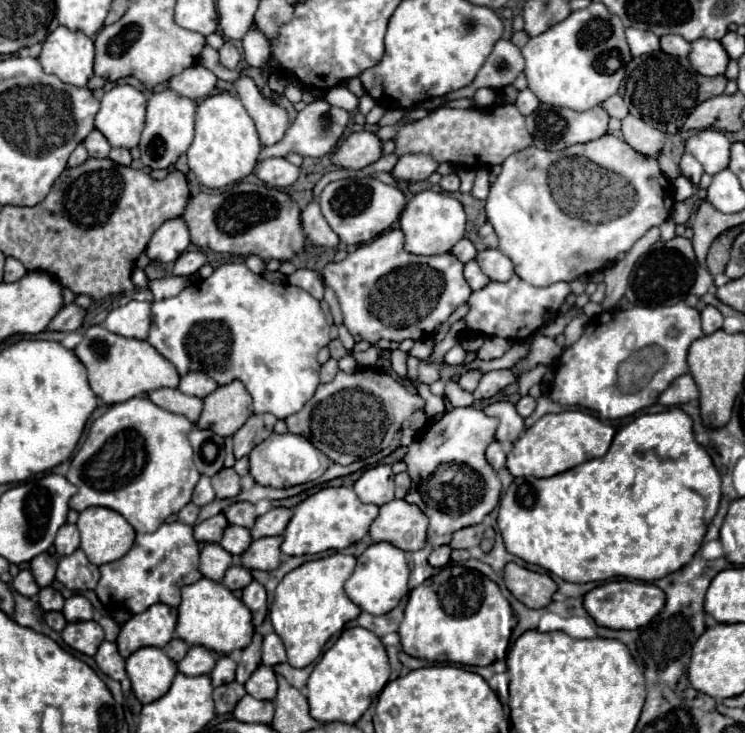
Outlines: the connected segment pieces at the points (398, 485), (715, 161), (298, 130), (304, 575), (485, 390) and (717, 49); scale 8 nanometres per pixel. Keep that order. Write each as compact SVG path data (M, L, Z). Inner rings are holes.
M407 473L395 475L395 497L397 497L397 499L403 499L405 493L409 491L409 485L411 485L411 479L409 479Z
M705 129L687 139L685 149L703 165L705 173L717 175L729 165L729 139L715 129Z
M317 99L317 101L309 103L303 111L297 113L297 119L291 123L285 137L277 145L263 147L259 159L285 157L289 151L295 151L303 157L323 157L335 149L335 145L337 145L339 137L343 135L343 129L347 123L349 123L349 113L345 109L337 109L337 107L329 105L325 99Z
M341 553L307 561L301 567L287 573L277 585L269 617L275 633L281 637L287 649L287 663L291 667L305 667L313 663L321 655L325 643L335 633L341 633L345 623L359 617L361 609L347 597L343 589L345 581L355 569L355 561L357 559L353 555Z
M511 369L489 371L489 373L485 373L485 375L481 377L481 381L479 381L473 397L475 397L475 399L489 399L489 397L497 395L499 391L503 391L507 385L515 383L515 381L517 381L517 377L515 377L515 373L513 373Z
M697 39L691 43L689 61L697 73L705 77L719 77L725 73L729 65L729 55L725 53L723 45L713 39Z

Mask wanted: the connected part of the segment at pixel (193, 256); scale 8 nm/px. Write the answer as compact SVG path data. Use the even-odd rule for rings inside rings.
M185 251L177 261L175 261L175 267L173 267L173 275L179 275L179 277L183 277L183 275L187 275L187 277L191 277L191 275L195 275L197 271L199 271L199 267L203 267L207 263L207 257L205 257L205 253L201 253L201 251Z

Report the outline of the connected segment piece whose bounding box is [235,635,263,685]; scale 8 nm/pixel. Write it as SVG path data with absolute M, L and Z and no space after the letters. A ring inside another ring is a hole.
M255 635L253 641L243 649L243 655L241 655L241 661L237 667L237 677L235 677L235 681L241 685L251 677L251 673L261 663L261 639L263 639L261 635Z

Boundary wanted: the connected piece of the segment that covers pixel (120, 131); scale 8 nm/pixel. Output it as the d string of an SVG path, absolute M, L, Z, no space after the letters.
M115 85L101 99L101 109L95 115L95 127L105 135L111 147L133 149L145 125L147 97L131 85Z

